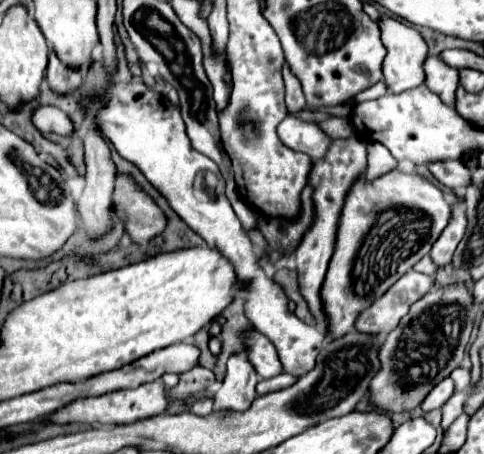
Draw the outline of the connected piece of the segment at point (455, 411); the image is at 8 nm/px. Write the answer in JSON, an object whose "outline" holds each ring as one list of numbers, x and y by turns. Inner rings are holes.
{"outline":[[464,392,464,394,454,394,452,400,442,406,442,422,440,422,440,426,442,426,444,434,446,434,448,426,462,414,462,404,464,404,462,400,464,400,464,396,468,396,468,392],[456,400,458,400,458,402,456,402]]}

